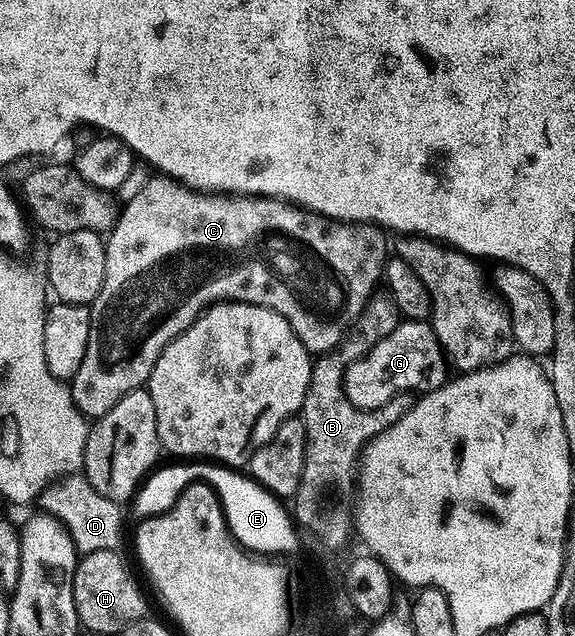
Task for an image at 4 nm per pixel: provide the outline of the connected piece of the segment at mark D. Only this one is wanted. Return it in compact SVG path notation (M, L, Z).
M83 474L67 475L56 480L43 491L36 503L41 512L59 519L79 554L116 551L119 548L122 537L121 506L98 493Z

